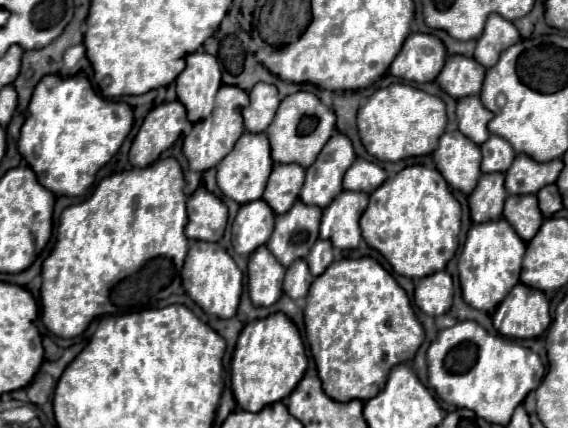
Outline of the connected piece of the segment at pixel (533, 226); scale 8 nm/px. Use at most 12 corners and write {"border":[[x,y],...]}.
{"border":[[534,194],[508,196],[504,218],[534,238],[544,220]]}

